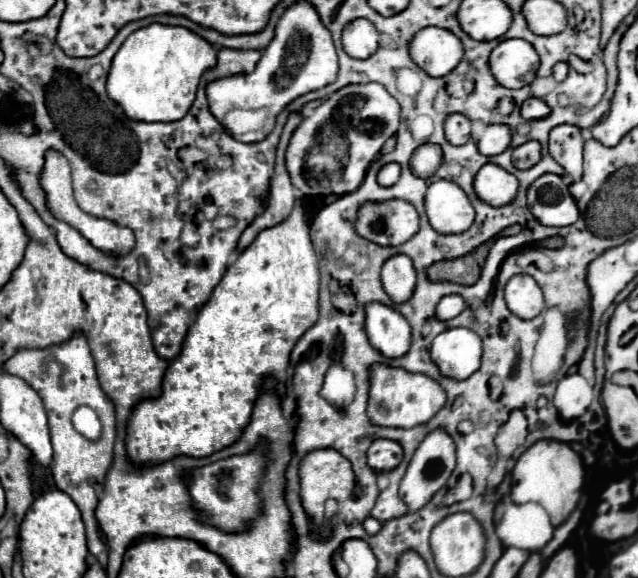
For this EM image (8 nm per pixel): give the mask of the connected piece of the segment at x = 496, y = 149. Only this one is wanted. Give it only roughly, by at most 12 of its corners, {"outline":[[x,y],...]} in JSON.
{"outline":[[488,125],[476,143],[482,155],[500,155],[510,143],[510,129]]}

